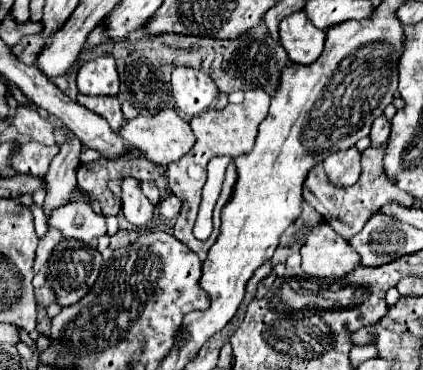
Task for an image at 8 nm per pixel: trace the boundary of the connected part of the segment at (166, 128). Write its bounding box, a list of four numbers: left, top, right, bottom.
[117,109,195,167]

